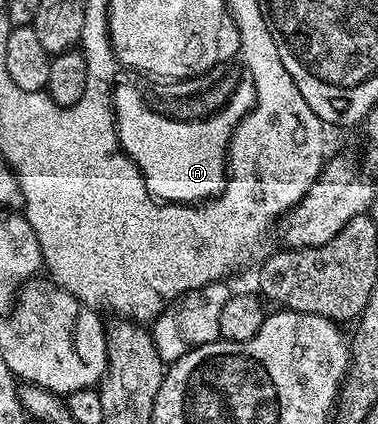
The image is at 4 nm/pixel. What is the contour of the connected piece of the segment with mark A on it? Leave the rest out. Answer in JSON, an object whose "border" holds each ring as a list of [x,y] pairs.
{"border":[[[244,78],[235,90],[224,111],[206,116],[204,120],[176,120],[171,115],[151,106],[138,94],[128,97],[121,110],[118,110],[118,125],[121,135],[126,136],[128,153],[145,176],[156,198],[170,204],[198,204],[202,194],[214,193],[222,184],[222,154],[230,143],[226,139],[226,130],[242,123],[247,114],[257,105],[258,93],[253,79]]]}

